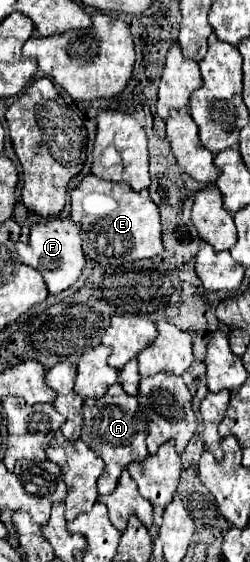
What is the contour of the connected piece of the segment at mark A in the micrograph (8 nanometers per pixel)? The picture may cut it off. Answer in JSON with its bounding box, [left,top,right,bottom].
[81,384,149,494]

